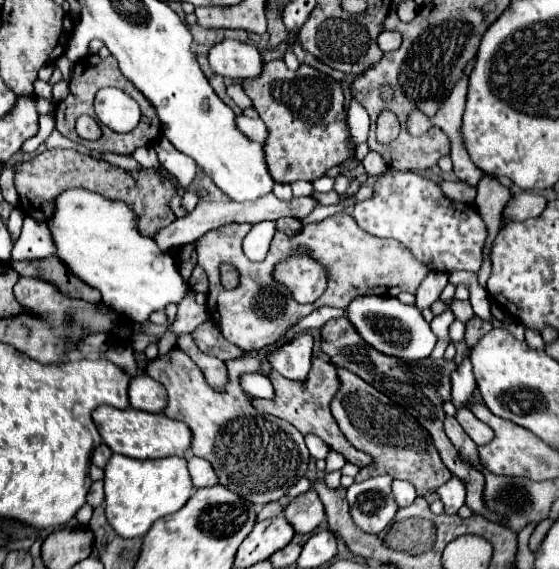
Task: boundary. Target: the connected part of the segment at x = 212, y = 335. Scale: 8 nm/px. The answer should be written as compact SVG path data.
M208 319L206 323L202 323L200 327L196 327L196 329L192 331L192 337L194 337L194 341L196 341L196 345L198 345L200 351L204 351L206 355L218 357L220 361L242 359L242 357L246 355L246 351L242 351L240 347L228 343L228 341L222 337L218 325L216 325L214 321L210 321L210 319Z

